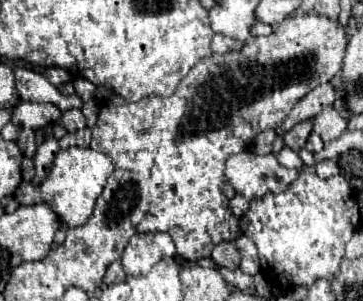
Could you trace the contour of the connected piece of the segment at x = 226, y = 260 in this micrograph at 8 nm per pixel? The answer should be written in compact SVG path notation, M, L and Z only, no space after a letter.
M221 241L217 247L213 247L213 253L211 253L211 259L221 265L221 267L227 267L227 269L237 269L239 267L239 251L237 251L237 245L233 241Z

